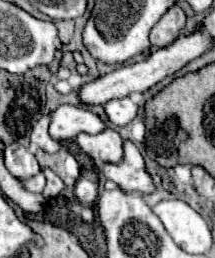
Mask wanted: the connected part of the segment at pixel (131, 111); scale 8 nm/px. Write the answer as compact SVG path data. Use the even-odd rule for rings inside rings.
M123 97L123 99L113 99L105 105L105 113L107 117L115 123L115 125L127 125L131 123L135 117L137 117L137 103L129 97Z

